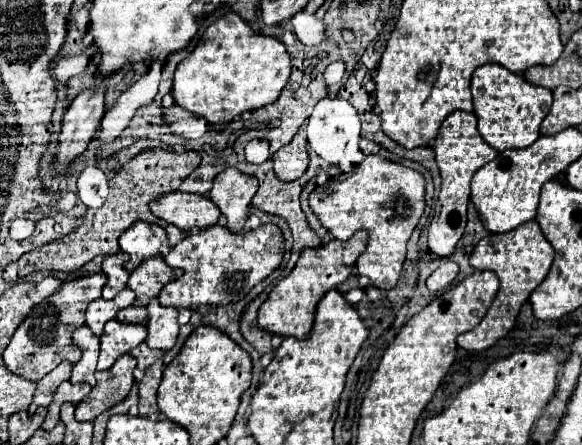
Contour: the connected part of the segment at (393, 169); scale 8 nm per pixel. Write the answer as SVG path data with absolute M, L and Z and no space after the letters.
M366 156L350 178L318 186L310 194L310 208L320 218L322 226L338 240L348 240L354 232L368 230L370 240L366 252L356 262L358 274L368 276L376 288L390 290L400 278L406 242L424 214L424 194L426 180L420 172L394 164L382 156Z

